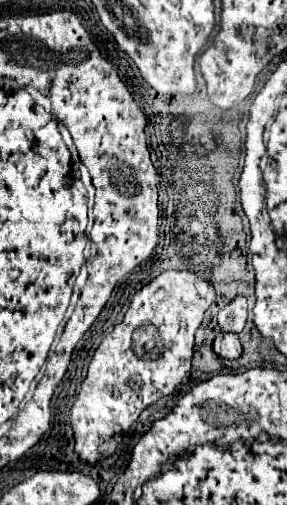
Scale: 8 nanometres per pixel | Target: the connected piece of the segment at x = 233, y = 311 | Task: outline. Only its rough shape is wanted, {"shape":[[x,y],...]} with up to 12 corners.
{"shape":[[236,297],[218,313],[224,333],[242,333],[246,297]]}

